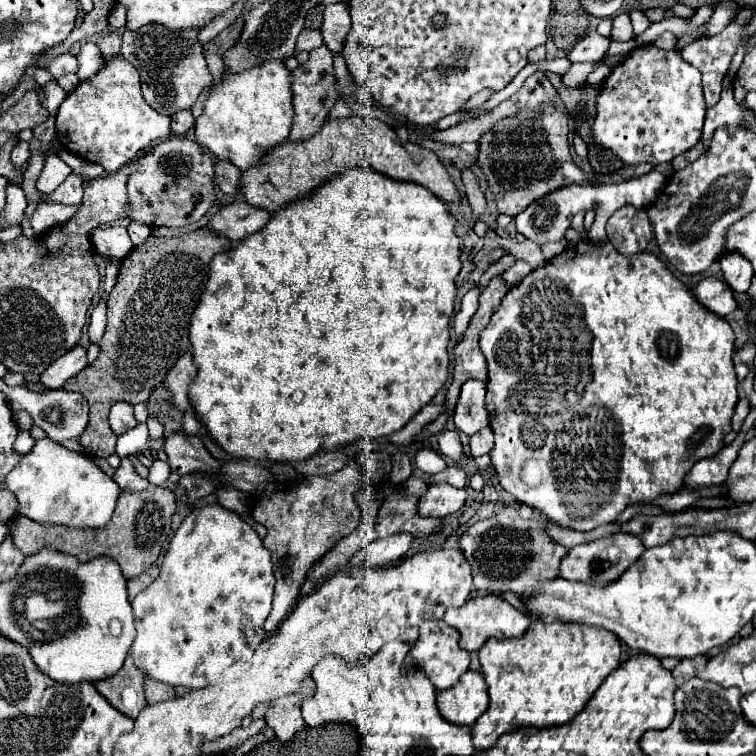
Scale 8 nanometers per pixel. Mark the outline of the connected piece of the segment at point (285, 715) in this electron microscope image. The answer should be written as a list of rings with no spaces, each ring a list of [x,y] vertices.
[[[296,692],[286,698],[278,698],[272,702],[272,708],[266,712],[266,726],[274,730],[278,742],[288,742],[298,730],[306,726],[300,716],[300,704],[304,700],[304,692]]]

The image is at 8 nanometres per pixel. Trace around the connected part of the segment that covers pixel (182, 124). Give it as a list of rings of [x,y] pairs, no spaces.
[[[180,110],[178,114],[172,116],[172,124],[170,124],[170,128],[172,128],[172,134],[176,134],[176,136],[184,136],[184,134],[192,128],[192,124],[194,124],[192,112],[190,112],[190,110]]]

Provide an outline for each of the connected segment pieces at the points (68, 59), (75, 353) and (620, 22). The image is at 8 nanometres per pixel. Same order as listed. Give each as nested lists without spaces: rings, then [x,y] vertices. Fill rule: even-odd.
[[[62,54],[62,56],[56,56],[48,68],[46,68],[54,78],[60,78],[64,74],[70,74],[70,72],[78,72],[78,60],[76,56],[72,54]]]
[[[76,346],[68,354],[60,356],[56,362],[52,362],[40,376],[40,382],[48,390],[58,390],[66,384],[66,380],[70,380],[72,376],[82,372],[86,368],[86,364],[88,364],[86,350],[82,346]]]
[[[626,12],[614,16],[614,30],[612,30],[612,40],[616,42],[626,42],[634,38],[634,30],[632,30],[632,22],[630,16]]]

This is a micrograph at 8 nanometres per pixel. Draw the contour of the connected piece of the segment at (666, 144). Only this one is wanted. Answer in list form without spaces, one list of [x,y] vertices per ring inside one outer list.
[[[650,44],[614,66],[598,96],[596,110],[592,134],[600,148],[612,150],[624,164],[670,162],[702,138],[706,116],[702,76],[682,60],[678,50],[664,52]]]

